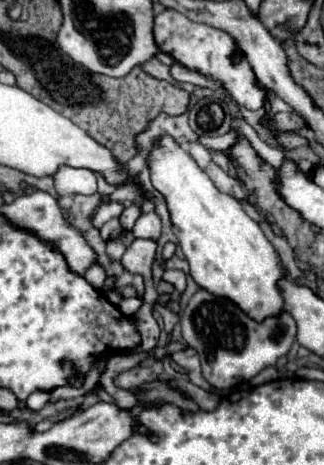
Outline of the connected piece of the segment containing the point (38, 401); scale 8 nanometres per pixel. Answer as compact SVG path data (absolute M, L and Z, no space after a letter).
M37 390L37 392L33 392L33 394L27 398L27 406L29 406L31 410L41 410L47 400L49 400L49 392Z

